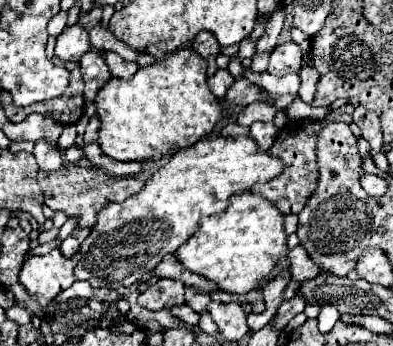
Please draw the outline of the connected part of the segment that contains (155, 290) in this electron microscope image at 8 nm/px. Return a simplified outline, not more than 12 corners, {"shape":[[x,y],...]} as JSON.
{"shape":[[162,278],[138,296],[148,310],[184,304],[184,284]]}

